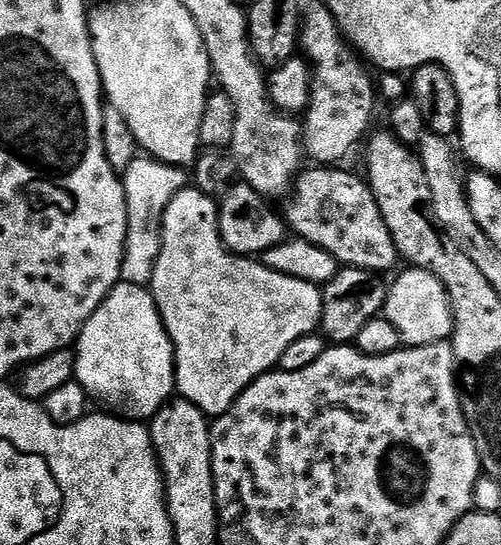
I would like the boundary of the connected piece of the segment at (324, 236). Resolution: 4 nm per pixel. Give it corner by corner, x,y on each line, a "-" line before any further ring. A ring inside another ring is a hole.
343,167
311,168
315,169
300,172
290,194
291,202
285,212
290,232
329,251
329,255
343,267
367,269
370,273
383,275
386,269
400,264
393,235
389,235
389,227
385,227
381,207
377,207
377,199
366,180
360,174
358,177
339,169

